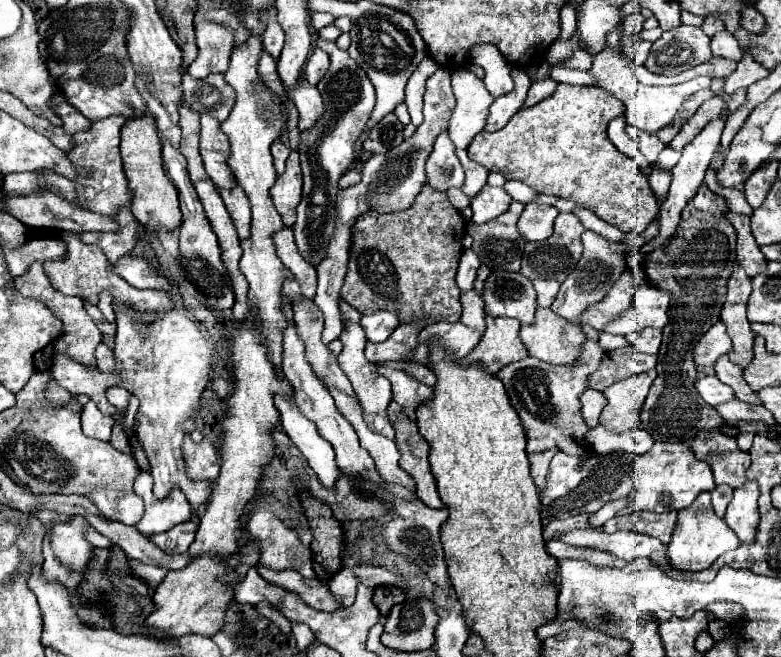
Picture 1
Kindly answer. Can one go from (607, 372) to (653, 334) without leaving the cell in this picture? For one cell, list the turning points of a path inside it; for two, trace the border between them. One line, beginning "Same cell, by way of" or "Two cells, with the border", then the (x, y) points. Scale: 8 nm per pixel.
Two cells, with the border (630, 343), (635, 348), (637, 348), (639, 352), (645, 354), (658, 355)

